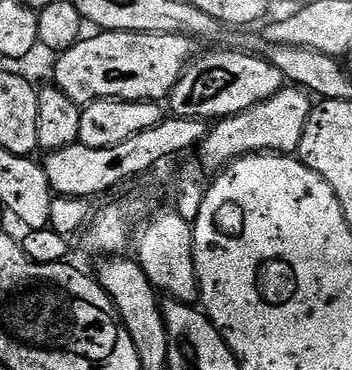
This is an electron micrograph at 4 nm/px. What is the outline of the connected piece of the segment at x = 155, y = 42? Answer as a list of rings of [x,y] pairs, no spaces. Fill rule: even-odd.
[[[106,30],[94,33],[94,38],[82,37],[81,41],[60,55],[53,66],[52,81],[63,93],[78,104],[97,102],[100,98],[120,98],[123,102],[155,102],[168,99],[175,84],[181,79],[186,66],[194,57],[194,39],[187,34],[136,34],[126,30]]]

